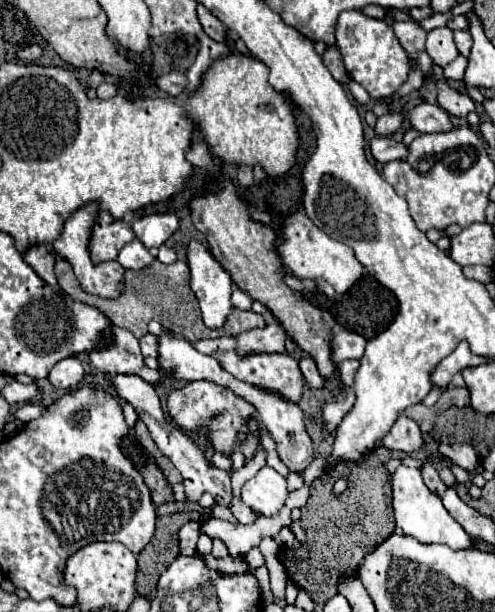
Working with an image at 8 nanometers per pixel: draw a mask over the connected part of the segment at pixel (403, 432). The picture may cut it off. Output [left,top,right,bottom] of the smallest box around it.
[381,414,423,454]

